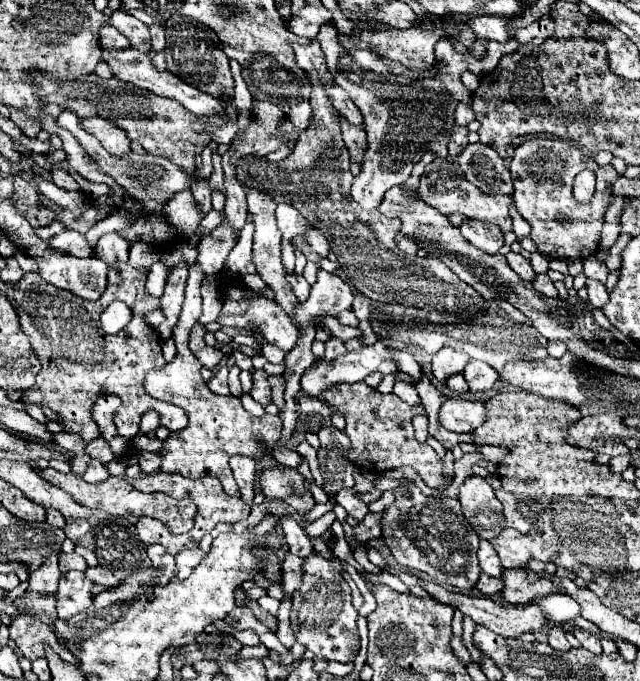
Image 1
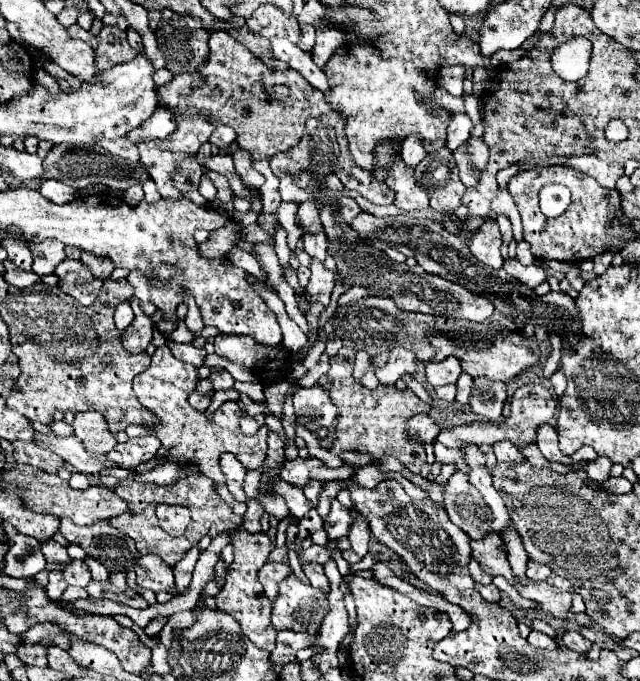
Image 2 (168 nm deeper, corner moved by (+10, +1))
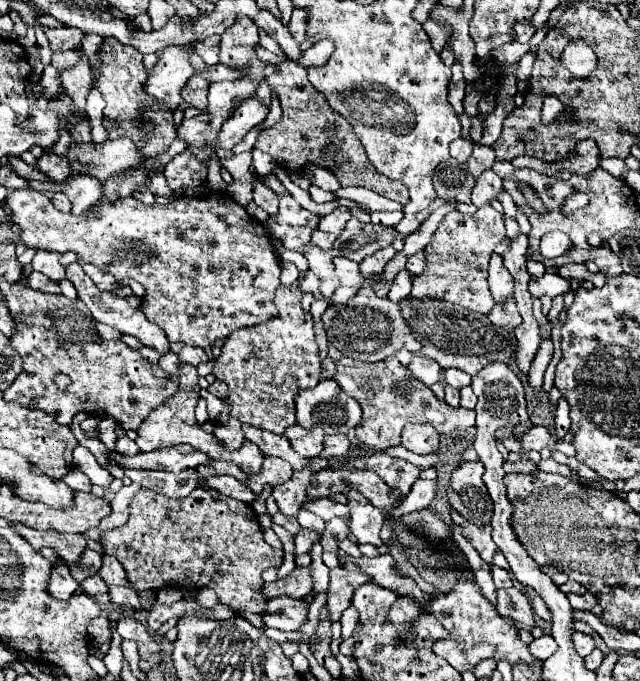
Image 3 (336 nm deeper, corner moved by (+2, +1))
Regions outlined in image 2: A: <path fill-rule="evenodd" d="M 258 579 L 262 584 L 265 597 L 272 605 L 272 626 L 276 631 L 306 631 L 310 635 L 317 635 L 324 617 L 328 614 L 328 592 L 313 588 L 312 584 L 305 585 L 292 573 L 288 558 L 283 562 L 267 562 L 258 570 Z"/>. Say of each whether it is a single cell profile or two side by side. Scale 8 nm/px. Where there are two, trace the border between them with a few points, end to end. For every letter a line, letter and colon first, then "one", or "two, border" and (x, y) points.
A: two, border (291, 572), (279, 583), (278, 592), (272, 605)

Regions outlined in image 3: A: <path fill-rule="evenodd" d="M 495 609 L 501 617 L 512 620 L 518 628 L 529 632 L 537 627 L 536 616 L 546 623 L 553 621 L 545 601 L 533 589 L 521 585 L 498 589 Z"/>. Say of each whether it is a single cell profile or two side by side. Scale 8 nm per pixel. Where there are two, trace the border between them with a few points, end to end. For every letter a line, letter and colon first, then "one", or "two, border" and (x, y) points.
A: two, border (525, 588), (524, 591), (527, 594), (533, 612), (537, 615)

